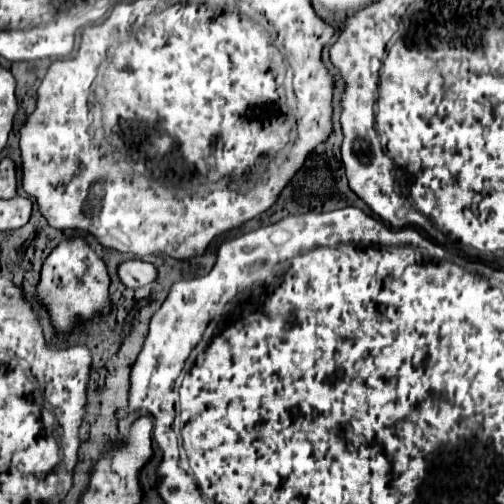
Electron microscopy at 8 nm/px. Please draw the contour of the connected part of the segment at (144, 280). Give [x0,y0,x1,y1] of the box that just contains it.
[118,258,156,288]

